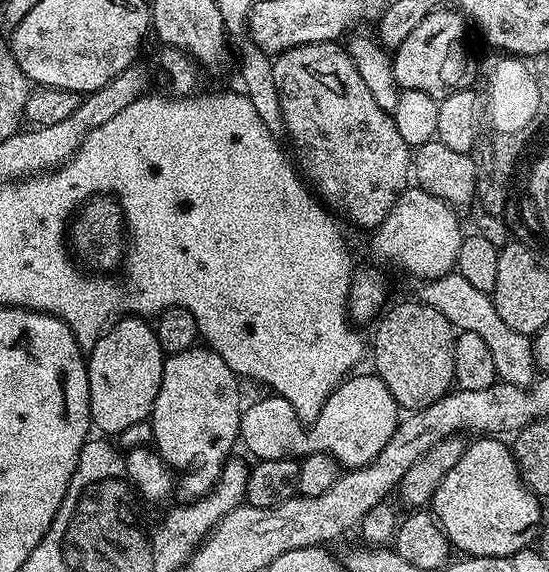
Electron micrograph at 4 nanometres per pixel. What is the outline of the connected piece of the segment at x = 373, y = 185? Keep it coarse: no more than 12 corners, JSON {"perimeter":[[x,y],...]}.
{"perimeter":[[276,54],[285,133],[316,192],[376,230],[411,146],[353,58]]}

